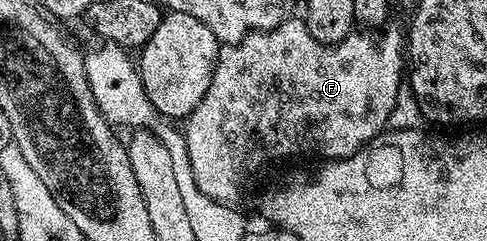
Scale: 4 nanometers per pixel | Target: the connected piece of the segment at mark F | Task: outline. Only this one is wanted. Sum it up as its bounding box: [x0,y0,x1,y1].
[182,19,405,205]

